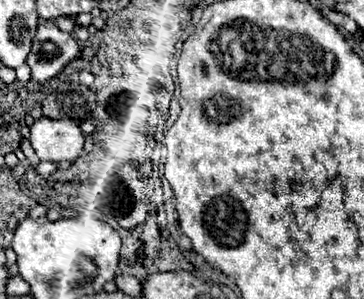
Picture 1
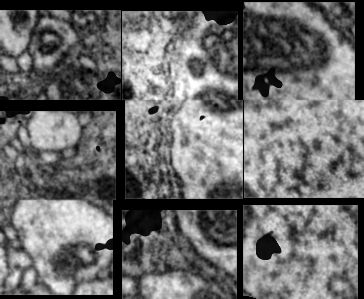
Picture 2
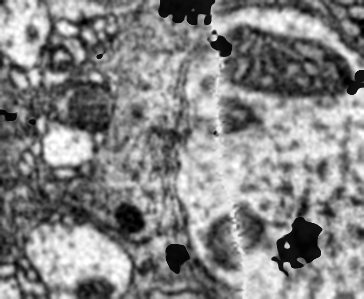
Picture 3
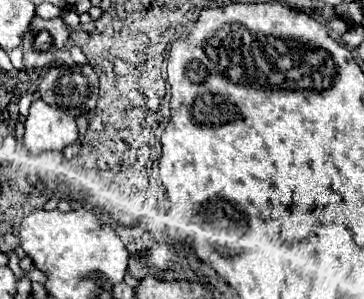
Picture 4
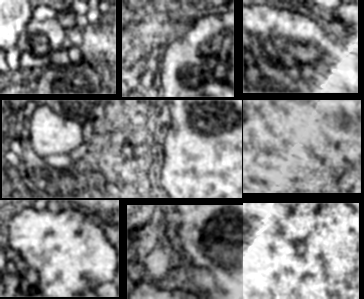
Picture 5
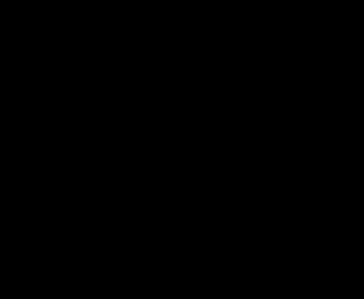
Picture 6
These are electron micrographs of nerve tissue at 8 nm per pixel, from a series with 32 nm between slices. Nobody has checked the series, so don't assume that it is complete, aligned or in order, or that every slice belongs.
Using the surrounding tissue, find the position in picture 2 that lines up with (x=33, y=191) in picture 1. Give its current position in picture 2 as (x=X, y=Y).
(x=33, y=183)

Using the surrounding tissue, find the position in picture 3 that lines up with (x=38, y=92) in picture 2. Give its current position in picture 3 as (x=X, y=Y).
(x=48, y=110)

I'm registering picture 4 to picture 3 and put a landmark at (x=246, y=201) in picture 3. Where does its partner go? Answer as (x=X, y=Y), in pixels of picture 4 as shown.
(x=233, y=196)

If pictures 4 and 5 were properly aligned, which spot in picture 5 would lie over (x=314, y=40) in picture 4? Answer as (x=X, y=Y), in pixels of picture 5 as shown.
(x=311, y=41)

